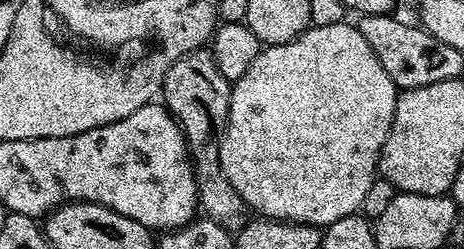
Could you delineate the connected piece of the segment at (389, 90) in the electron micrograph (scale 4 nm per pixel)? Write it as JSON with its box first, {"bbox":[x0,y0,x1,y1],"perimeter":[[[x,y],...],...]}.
{"bbox":[220,21,398,228],"perimeter":[[[343,21],[329,26],[312,26],[297,35],[292,42],[277,46],[265,45],[260,54],[254,56],[254,64],[250,64],[250,68],[246,68],[246,73],[232,83],[230,112],[220,138],[220,163],[226,180],[230,180],[234,192],[242,196],[249,211],[265,218],[274,218],[277,222],[297,222],[323,228],[334,224],[334,220],[342,220],[357,213],[363,207],[366,192],[378,176],[380,153],[390,136],[398,87],[394,84],[394,80],[390,80],[390,76],[386,76],[386,68],[378,64],[378,56],[374,56],[374,48],[366,44],[366,36],[362,36],[359,25],[348,25],[347,21]]]}

